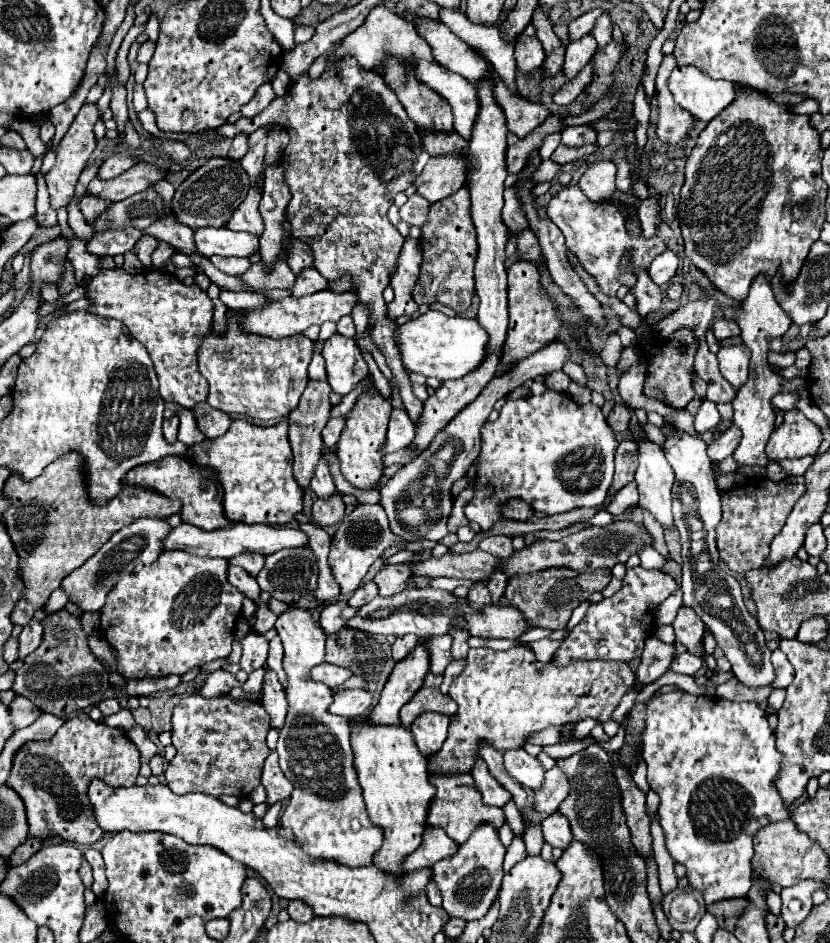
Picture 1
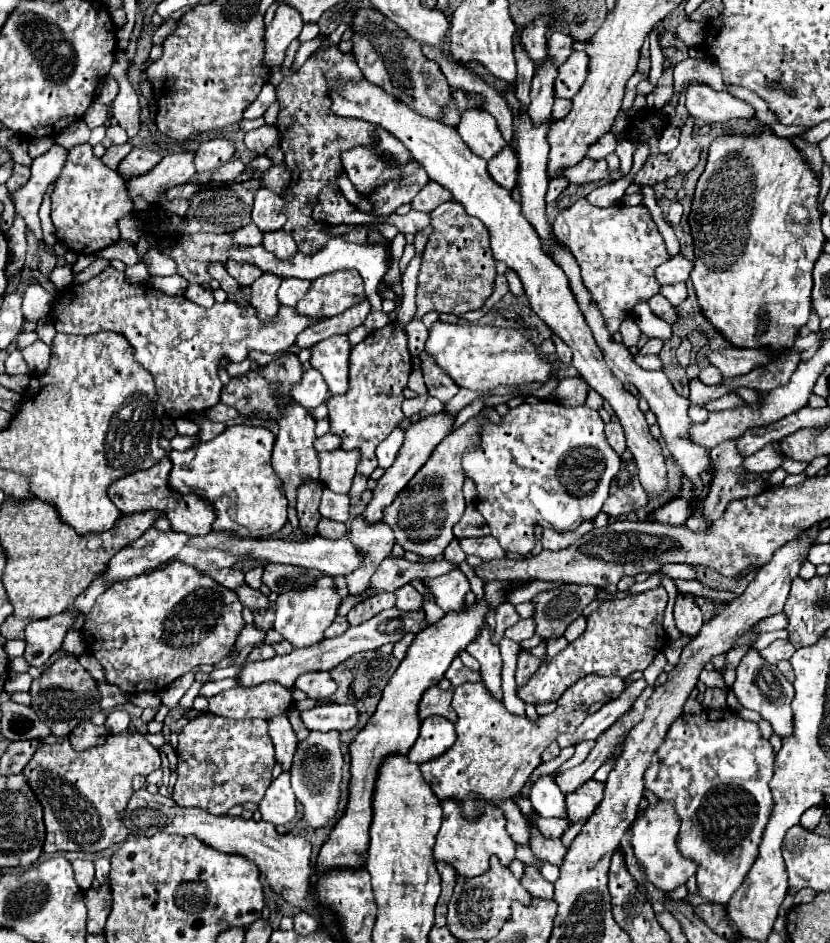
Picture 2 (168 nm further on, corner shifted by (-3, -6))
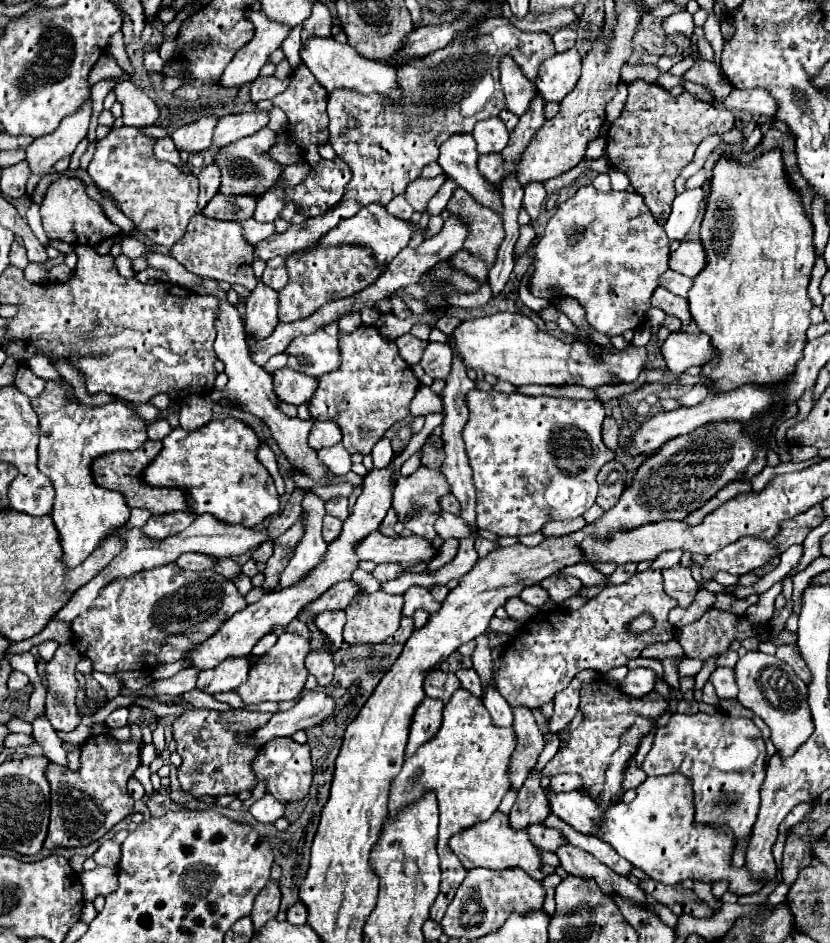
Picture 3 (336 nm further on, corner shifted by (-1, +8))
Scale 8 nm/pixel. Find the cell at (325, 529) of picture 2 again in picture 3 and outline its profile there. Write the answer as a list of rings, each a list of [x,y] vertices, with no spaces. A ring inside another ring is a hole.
[[[326,514],[324,516],[324,524],[322,524],[322,536],[324,536],[324,540],[330,544],[332,540],[336,540],[336,536],[340,534],[340,530],[342,530],[342,520],[338,520],[336,516]]]

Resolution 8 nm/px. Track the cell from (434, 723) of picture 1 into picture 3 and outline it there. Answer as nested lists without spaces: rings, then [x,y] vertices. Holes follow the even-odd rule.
[[[424,698],[420,706],[414,712],[412,726],[410,726],[410,738],[406,746],[406,756],[412,756],[418,746],[428,742],[436,736],[440,724],[442,724],[442,708],[444,704],[434,698]]]

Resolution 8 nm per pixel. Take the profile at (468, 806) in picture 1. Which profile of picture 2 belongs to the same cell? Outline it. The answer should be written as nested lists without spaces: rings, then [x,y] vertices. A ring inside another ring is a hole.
[[[444,800],[442,808],[444,808],[444,818],[442,818],[442,826],[434,844],[436,860],[448,862],[450,866],[458,870],[460,876],[466,876],[466,878],[486,874],[486,870],[490,870],[492,856],[498,856],[502,866],[510,866],[516,854],[516,844],[506,834],[506,818],[500,808],[486,806],[486,814],[478,822],[468,822],[460,810],[460,802],[456,800]]]

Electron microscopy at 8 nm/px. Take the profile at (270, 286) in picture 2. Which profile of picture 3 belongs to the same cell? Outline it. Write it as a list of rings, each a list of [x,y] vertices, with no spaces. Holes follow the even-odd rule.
[[[258,280],[256,288],[248,296],[248,316],[244,326],[248,332],[256,332],[256,340],[272,334],[278,324],[278,292]]]

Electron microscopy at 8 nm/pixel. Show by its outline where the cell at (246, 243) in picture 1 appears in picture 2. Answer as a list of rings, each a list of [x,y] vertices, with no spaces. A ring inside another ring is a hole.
[[[330,238],[326,242],[326,246],[322,246],[322,250],[314,252],[314,254],[294,254],[294,258],[290,258],[290,262],[282,262],[280,258],[276,258],[272,252],[266,252],[262,246],[254,246],[254,248],[248,248],[248,246],[238,246],[238,248],[232,248],[230,250],[230,258],[236,260],[236,262],[254,262],[258,268],[262,268],[264,272],[270,272],[282,280],[286,278],[302,278],[302,280],[314,280],[318,276],[324,276],[324,274],[330,274],[330,272],[336,272],[338,268],[354,268],[360,272],[360,276],[364,278],[364,290],[366,290],[366,296],[370,298],[372,302],[372,312],[368,314],[364,326],[368,330],[374,330],[376,326],[374,324],[388,324],[392,322],[388,318],[388,314],[384,314],[380,310],[380,304],[382,304],[382,298],[378,294],[378,284],[384,280],[386,272],[388,272],[388,256],[386,256],[386,244],[380,244],[380,242],[364,242],[364,244],[358,244],[358,242],[346,242],[344,238]]]

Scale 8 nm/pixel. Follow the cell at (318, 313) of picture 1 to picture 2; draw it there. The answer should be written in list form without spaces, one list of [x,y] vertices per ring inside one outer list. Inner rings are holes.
[[[112,266],[84,284],[70,284],[60,290],[52,302],[50,320],[58,332],[66,334],[122,334],[130,342],[138,364],[152,374],[156,402],[162,402],[172,420],[188,412],[202,412],[220,402],[222,382],[217,366],[222,358],[240,362],[248,350],[268,354],[282,352],[294,344],[306,326],[316,322],[314,318],[296,314],[296,310],[288,306],[280,306],[278,316],[268,322],[258,320],[252,306],[240,308],[238,304],[224,302],[202,308],[186,296],[168,296],[148,284],[130,286],[124,274]]]

